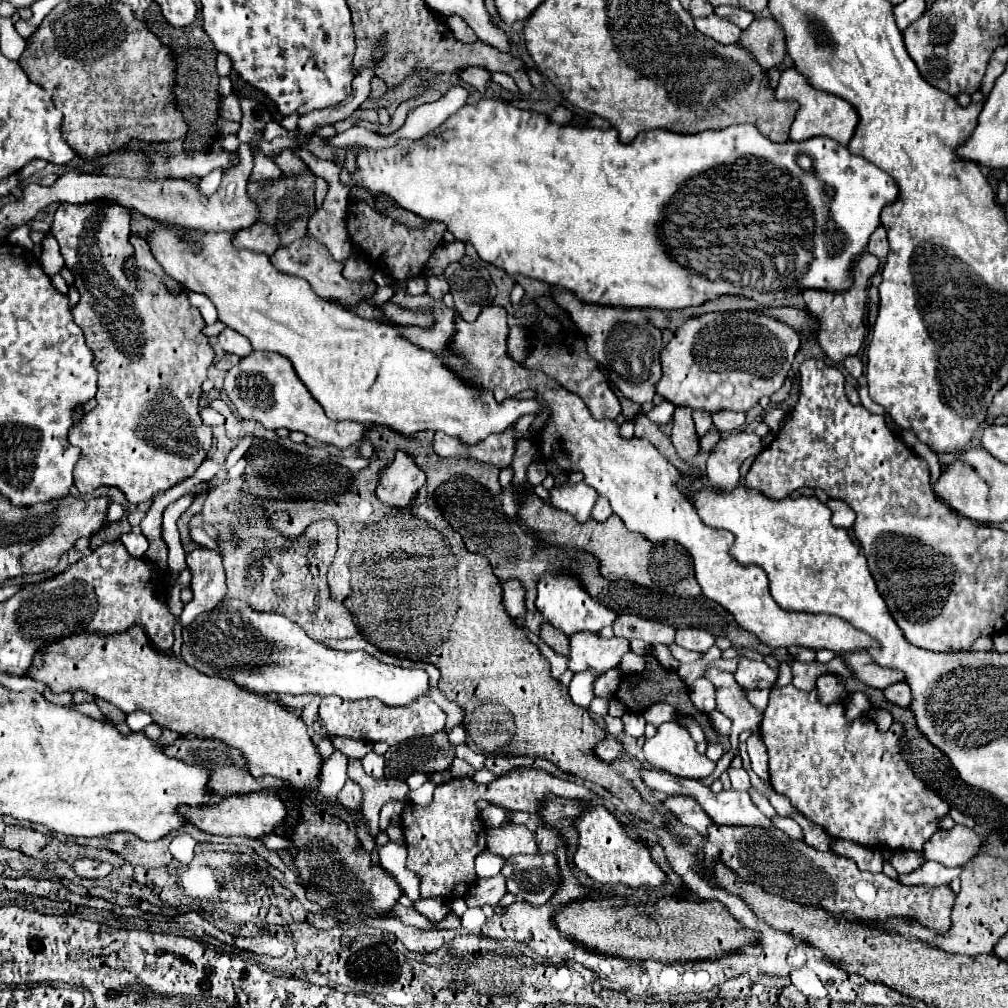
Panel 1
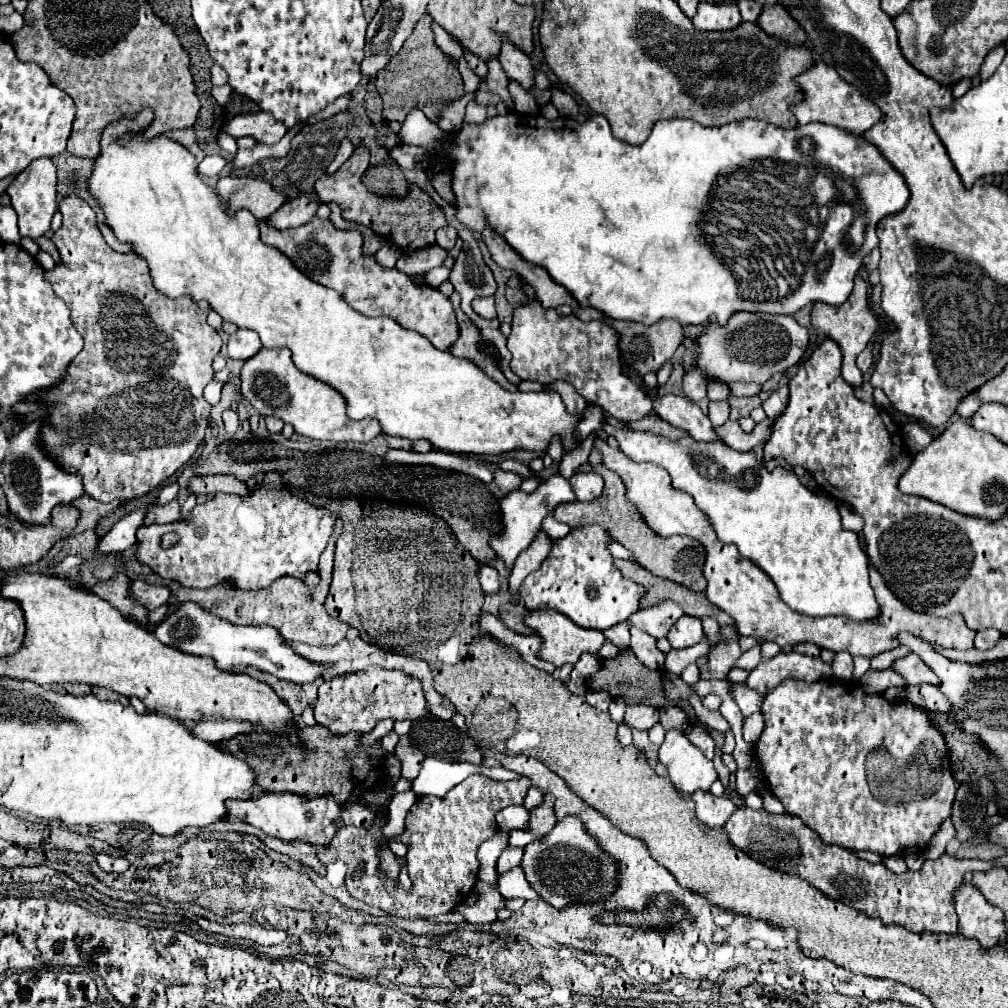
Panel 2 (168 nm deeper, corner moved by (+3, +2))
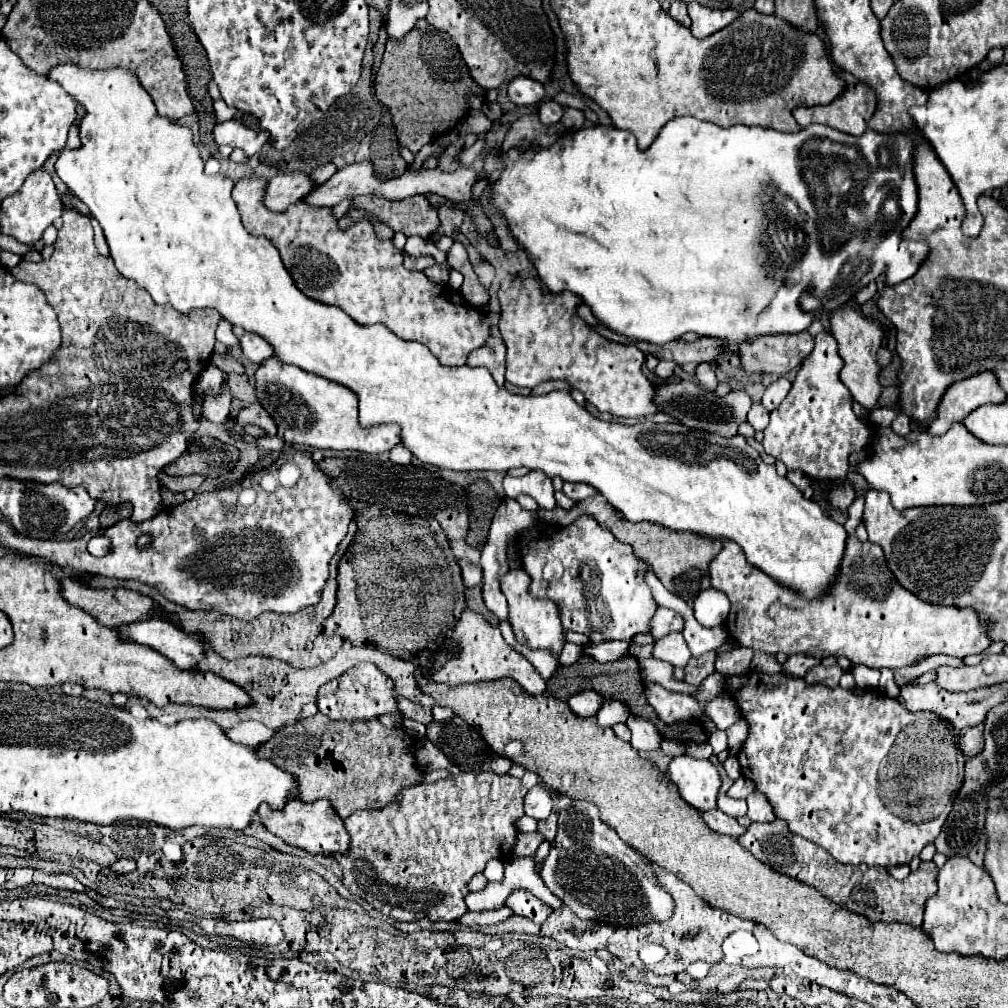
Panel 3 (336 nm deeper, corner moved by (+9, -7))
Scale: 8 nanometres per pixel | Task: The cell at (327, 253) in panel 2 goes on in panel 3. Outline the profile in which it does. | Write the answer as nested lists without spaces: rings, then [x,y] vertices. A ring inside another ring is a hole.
[[[246,176],[236,182],[232,198],[250,234],[266,236],[280,250],[288,274],[308,298],[328,306],[338,306],[358,324],[386,324],[386,328],[390,328],[398,338],[426,344],[432,352],[436,352],[436,358],[444,366],[464,366],[468,354],[486,344],[490,336],[488,316],[482,314],[482,310],[466,304],[466,300],[448,284],[434,284],[422,272],[406,270],[402,266],[402,252],[396,250],[392,240],[380,240],[374,234],[374,226],[370,220],[362,220],[348,226],[348,230],[340,230],[332,208],[316,208],[306,202],[296,202],[286,212],[270,212],[264,206],[266,182],[268,180],[258,176]]]

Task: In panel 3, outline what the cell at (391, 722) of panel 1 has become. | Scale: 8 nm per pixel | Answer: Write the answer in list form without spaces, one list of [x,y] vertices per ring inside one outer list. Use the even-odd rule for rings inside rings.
[[[360,662],[318,690],[318,708],[332,720],[370,720],[396,710],[394,684],[372,662]]]

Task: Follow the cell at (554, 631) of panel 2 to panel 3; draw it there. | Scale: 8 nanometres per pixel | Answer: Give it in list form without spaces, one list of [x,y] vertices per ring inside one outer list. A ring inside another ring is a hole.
[[[510,568],[500,580],[500,590],[508,598],[510,624],[514,628],[514,634],[518,642],[528,648],[550,648],[556,656],[560,656],[564,646],[564,628],[558,618],[558,608],[552,600],[540,600],[530,596],[528,586],[530,586],[530,574],[524,568]]]

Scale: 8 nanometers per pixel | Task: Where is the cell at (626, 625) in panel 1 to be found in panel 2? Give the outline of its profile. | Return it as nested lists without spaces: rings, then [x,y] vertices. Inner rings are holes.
[[[666,599],[666,601],[658,601],[656,605],[652,605],[648,609],[636,611],[636,615],[632,615],[628,621],[630,621],[630,625],[634,625],[634,627],[650,633],[652,637],[660,639],[660,637],[668,635],[670,627],[682,615],[684,615],[684,609],[678,603]]]

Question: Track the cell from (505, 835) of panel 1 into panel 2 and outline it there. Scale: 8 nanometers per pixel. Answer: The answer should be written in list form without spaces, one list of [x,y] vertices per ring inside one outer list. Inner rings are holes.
[[[546,795],[544,803],[530,811],[526,831],[544,837],[544,835],[548,835],[552,831],[554,825],[556,825],[556,817],[554,817],[554,809],[552,809],[552,795]]]

